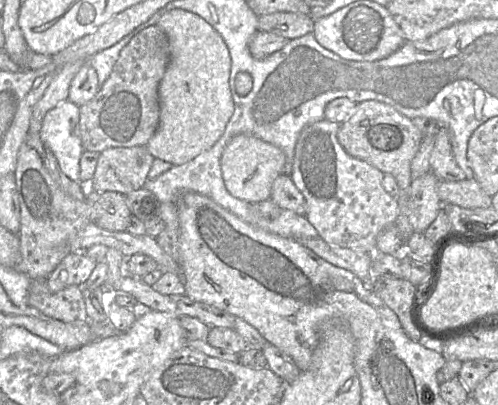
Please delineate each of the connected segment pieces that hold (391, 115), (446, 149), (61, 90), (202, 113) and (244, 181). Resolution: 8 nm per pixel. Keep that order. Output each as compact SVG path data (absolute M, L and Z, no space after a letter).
M378 100L364 101L358 103L354 114L347 121L340 124L337 138L349 155L365 161L381 172L389 173L394 177L400 190L397 197L399 214L394 225L400 237L407 242L414 232L409 221L409 189L412 182L411 162L423 139L412 119L384 102Z
M440 127L435 135L429 162L431 171L439 180L456 182L466 179L465 173L454 158L450 135L446 128Z
M77 60L61 68L32 110L28 135L39 134L45 114L68 100L70 84L84 63L86 60Z
M172 9L164 13L156 24L167 35L170 45L170 61L158 87L160 116L157 129L146 148L154 158L182 165L211 148L222 136L234 112L230 90L231 56L221 35L199 15Z
M249 134L234 136L221 156L221 170L227 191L240 200L256 203L270 199L274 180L284 172L285 154L276 146Z

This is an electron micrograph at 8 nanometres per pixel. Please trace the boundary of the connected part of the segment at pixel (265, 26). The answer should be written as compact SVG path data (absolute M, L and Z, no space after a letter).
M275 12L258 16L258 30L280 35L288 40L313 33L314 20L302 13Z

